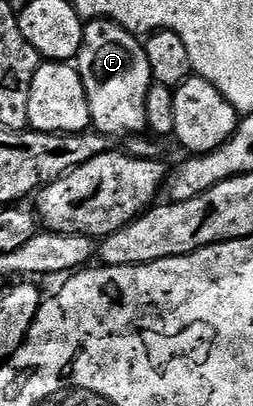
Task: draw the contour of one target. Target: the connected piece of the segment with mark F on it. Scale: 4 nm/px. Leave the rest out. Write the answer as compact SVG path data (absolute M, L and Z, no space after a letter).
M89 19L84 25L80 52L74 60L90 105L91 130L97 135L131 137L148 131L146 93L154 82L143 42L112 19Z

